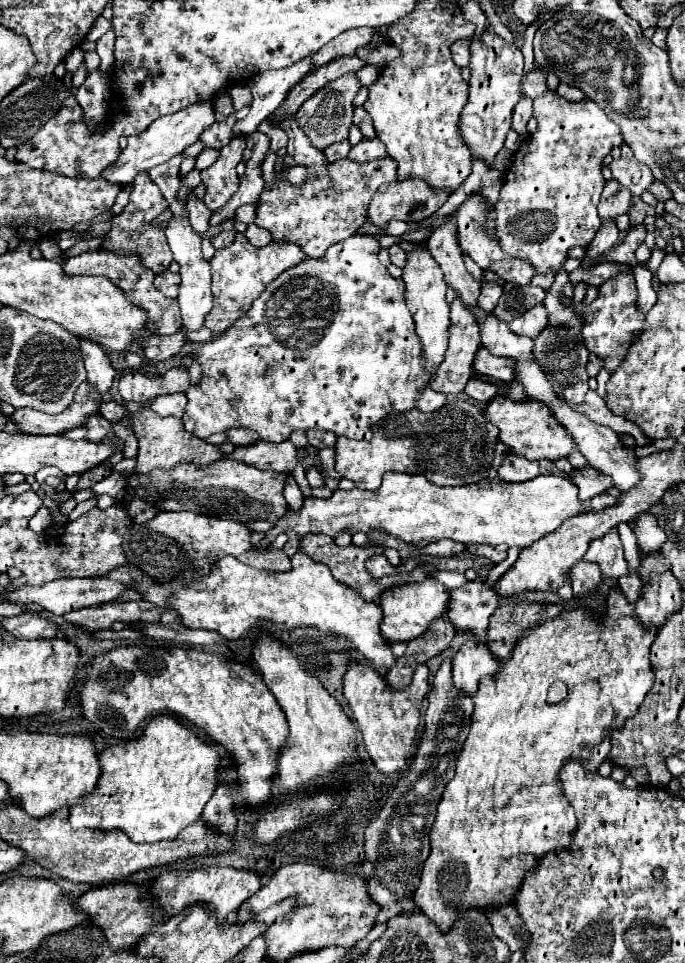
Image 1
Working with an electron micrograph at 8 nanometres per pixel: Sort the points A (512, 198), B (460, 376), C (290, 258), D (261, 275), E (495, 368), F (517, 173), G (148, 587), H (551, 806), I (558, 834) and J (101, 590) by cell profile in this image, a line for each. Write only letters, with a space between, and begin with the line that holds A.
A F
B
C D
E
G
H I
J

